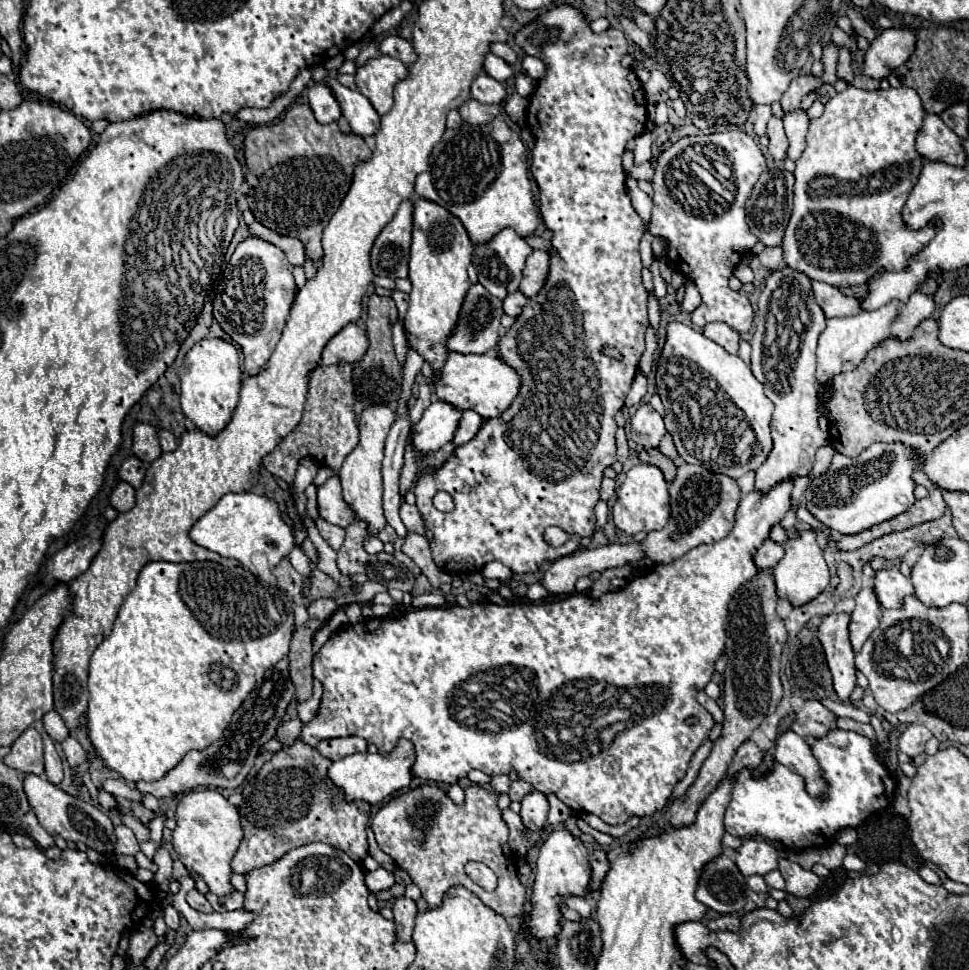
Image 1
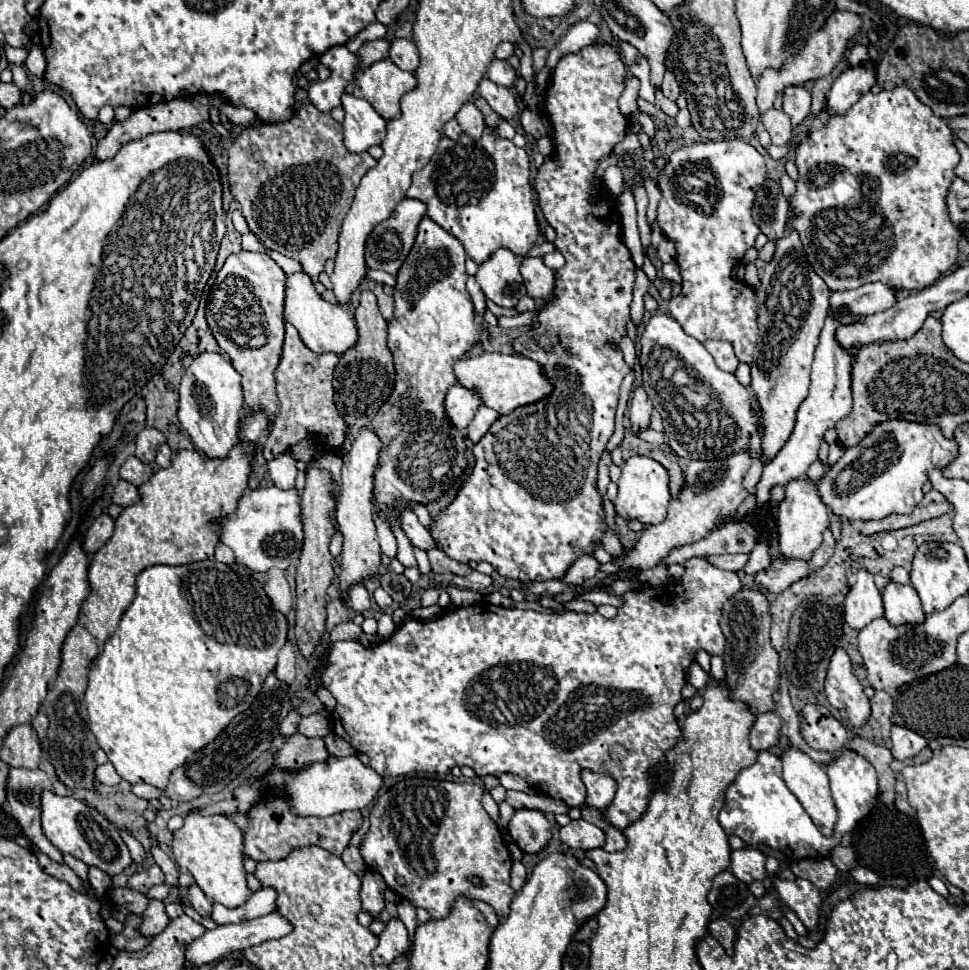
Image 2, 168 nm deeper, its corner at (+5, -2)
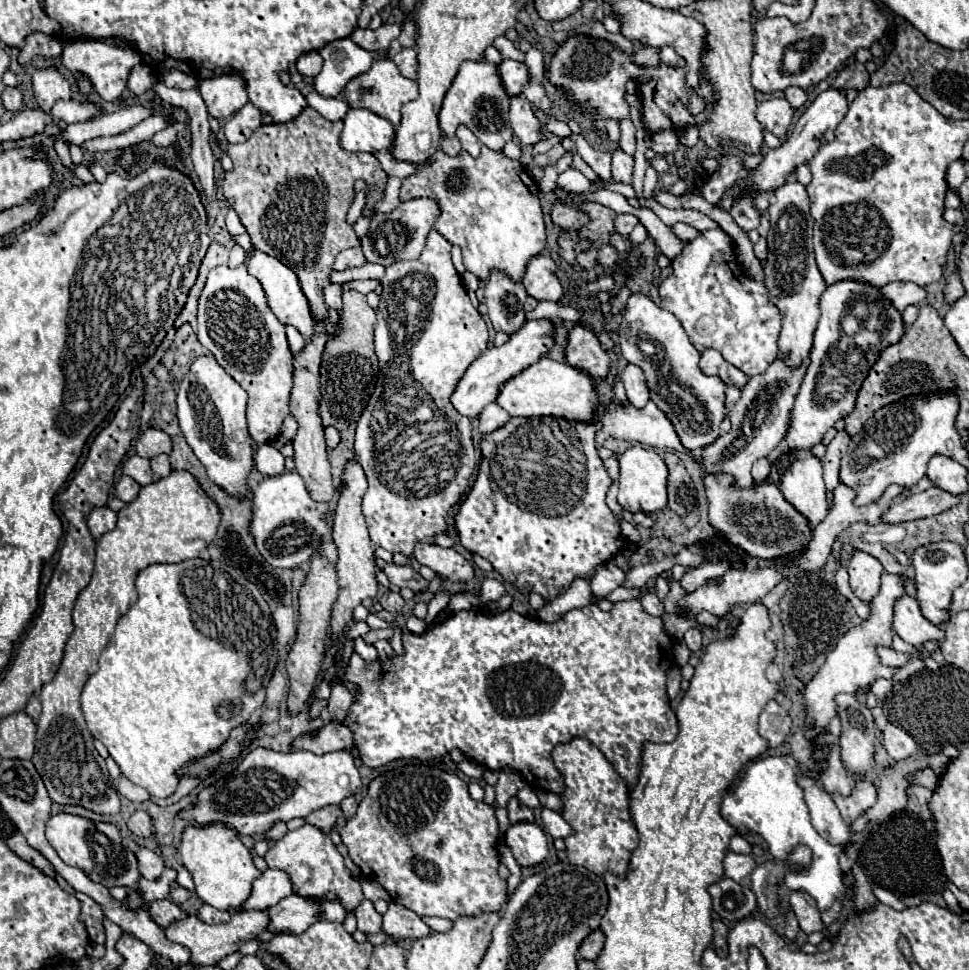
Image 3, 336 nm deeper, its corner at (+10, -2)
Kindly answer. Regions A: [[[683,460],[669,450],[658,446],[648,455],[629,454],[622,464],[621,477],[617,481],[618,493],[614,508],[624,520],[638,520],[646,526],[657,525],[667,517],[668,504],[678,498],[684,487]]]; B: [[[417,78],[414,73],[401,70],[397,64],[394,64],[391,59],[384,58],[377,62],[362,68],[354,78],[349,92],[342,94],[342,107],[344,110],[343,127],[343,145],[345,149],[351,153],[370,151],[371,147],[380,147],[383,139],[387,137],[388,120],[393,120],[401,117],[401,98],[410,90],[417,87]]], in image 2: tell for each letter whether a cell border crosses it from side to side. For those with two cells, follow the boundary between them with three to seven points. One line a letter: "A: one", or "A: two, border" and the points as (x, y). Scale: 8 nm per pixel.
A: two, border (648, 454), (666, 470), (669, 478), (669, 493), (672, 498)
B: two, border (350, 90), (353, 95), (364, 99), (387, 120)

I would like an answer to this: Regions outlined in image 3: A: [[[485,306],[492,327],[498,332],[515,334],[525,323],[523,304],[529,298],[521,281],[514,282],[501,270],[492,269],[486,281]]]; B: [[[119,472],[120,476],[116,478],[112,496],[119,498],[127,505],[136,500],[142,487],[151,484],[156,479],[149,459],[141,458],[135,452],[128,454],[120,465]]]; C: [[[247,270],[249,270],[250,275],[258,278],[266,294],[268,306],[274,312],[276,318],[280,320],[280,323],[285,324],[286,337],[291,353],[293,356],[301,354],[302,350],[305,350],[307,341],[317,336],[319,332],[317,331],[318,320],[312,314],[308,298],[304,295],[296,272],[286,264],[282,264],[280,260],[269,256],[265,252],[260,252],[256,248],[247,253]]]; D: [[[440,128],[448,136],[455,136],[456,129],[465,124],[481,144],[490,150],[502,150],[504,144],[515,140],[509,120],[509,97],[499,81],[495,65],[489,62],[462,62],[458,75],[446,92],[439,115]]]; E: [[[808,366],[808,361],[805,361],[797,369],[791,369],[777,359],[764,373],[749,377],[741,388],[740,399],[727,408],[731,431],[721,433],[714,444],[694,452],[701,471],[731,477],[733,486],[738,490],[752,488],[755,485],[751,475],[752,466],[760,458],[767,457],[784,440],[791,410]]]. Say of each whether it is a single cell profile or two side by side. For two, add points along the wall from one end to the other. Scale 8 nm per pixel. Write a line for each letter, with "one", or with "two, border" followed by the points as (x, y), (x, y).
A: one
B: two, border (120, 474), (129, 475), (143, 486)
C: two, border (285, 325), (292, 325), (307, 340)
D: one
E: one

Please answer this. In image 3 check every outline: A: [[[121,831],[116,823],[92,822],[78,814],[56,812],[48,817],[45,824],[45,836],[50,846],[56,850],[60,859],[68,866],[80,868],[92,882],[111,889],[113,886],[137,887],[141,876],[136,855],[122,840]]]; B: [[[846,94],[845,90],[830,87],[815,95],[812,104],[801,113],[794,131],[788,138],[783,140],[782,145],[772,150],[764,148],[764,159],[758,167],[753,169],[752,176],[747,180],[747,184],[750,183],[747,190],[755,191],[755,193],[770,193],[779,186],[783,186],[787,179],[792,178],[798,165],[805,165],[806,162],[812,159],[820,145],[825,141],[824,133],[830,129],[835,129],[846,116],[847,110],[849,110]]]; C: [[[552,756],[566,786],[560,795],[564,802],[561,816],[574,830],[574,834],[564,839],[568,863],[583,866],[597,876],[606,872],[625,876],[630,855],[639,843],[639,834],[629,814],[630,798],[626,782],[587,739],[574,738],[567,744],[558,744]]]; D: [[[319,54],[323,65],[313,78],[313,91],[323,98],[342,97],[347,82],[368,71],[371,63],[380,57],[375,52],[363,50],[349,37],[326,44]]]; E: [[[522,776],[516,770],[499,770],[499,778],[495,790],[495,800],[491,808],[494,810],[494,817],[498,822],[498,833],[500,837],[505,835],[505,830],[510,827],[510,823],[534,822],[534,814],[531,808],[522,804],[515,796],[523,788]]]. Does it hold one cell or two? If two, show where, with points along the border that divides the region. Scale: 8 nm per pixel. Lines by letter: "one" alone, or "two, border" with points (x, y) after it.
A: one
B: one
C: one
D: one
E: two, border (514, 796), (506, 804), (507, 817), (510, 822)

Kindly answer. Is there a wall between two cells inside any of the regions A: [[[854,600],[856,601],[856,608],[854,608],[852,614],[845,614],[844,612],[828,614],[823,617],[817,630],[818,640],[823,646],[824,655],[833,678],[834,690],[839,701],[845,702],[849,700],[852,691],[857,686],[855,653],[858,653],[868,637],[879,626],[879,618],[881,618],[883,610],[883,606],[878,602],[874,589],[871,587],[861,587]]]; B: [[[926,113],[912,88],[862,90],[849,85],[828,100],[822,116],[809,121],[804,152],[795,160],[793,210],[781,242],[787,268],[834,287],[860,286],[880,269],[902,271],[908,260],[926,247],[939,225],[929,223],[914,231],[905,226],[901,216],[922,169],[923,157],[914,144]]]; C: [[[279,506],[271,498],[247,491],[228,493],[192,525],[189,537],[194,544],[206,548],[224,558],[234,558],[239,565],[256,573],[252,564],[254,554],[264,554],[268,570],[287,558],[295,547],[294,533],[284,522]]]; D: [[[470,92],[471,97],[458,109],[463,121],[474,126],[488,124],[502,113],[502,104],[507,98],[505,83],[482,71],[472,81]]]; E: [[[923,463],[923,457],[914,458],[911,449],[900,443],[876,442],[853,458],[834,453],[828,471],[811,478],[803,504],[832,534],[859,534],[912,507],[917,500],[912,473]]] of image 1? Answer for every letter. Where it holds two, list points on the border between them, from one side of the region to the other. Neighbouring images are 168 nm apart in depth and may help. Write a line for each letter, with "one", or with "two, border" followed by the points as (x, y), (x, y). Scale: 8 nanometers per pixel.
A: two, border (851, 614), (848, 623), (848, 638), (854, 653)
B: one
C: one
D: two, border (471, 98), (477, 99), (481, 103), (498, 103), (501, 105)
E: one

